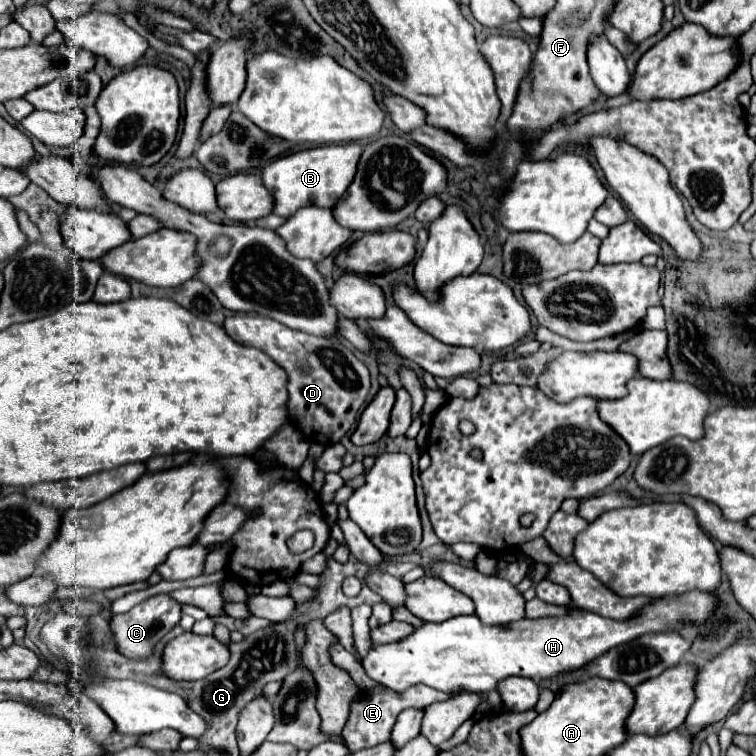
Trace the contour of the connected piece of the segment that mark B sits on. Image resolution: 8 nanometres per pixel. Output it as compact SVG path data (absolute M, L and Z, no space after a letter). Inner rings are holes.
M358 143L326 145L280 157L268 167L264 167L262 181L266 189L270 189L270 193L274 195L274 213L280 217L290 217L306 205L334 207L354 181L360 155L362 147Z

